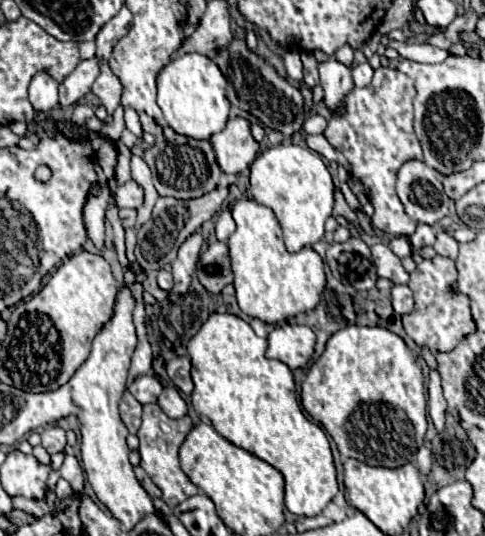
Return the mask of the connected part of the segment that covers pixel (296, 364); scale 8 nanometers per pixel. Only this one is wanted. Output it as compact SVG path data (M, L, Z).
M279 323L267 335L267 359L279 359L289 369L305 367L313 355L315 347L315 333L307 325L291 325Z

